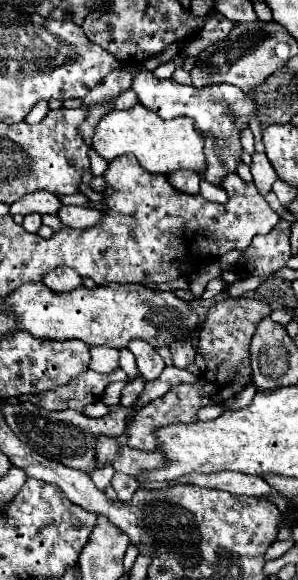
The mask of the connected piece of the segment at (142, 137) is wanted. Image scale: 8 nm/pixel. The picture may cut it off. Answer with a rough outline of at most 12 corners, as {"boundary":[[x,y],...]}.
{"boundary":[[142,104],[108,112],[92,148],[108,162],[134,154],[148,172],[204,170],[190,118]]}

